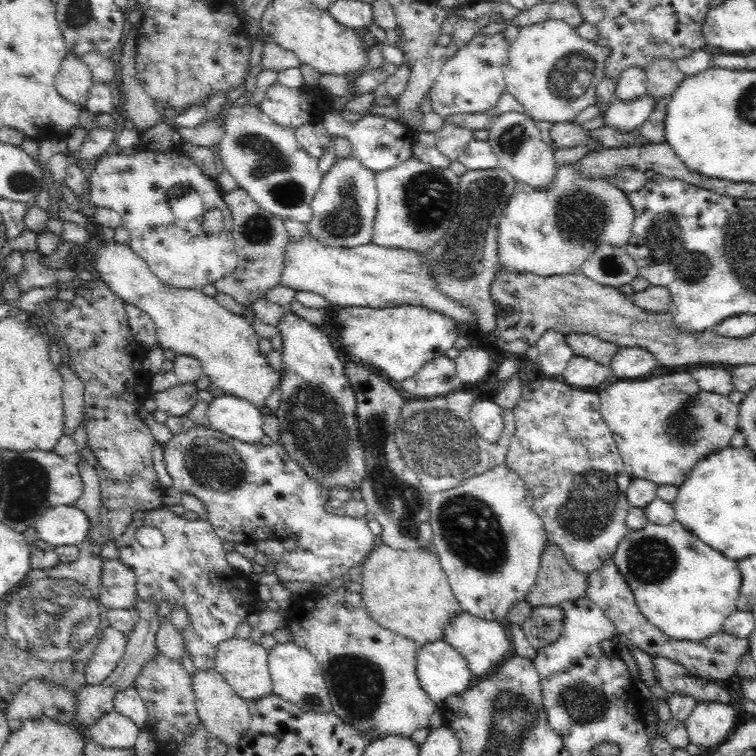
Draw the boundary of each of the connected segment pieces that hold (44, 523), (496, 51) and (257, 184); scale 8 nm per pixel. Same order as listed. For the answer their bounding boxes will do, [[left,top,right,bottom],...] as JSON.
[[34,506,90,548],[431,34,510,118],[218,104,322,225]]

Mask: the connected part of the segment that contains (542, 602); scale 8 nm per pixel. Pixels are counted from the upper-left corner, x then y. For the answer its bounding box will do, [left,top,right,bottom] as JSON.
[525,544,587,608]

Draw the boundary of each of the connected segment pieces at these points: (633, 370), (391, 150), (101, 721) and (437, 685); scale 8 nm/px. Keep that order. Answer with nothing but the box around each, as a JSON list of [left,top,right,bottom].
[[608,347,659,378],[318,110,415,173],[88,709,138,750],[415,640,473,707]]

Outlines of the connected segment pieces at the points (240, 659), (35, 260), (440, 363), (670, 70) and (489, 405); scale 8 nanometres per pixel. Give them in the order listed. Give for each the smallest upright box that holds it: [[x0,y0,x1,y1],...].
[[213,638,272,700],[17,249,78,292],[398,356,462,397],[644,58,686,101],[469,397,504,443]]

